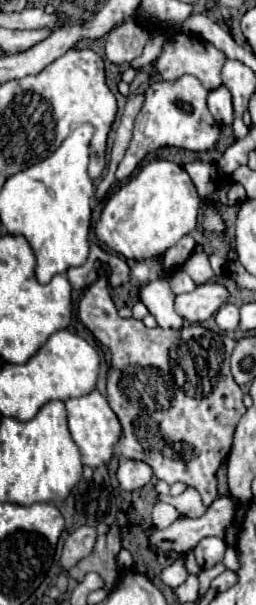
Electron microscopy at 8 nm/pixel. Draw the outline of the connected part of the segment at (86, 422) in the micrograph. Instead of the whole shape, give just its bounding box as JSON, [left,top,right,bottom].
[66,390,122,468]

